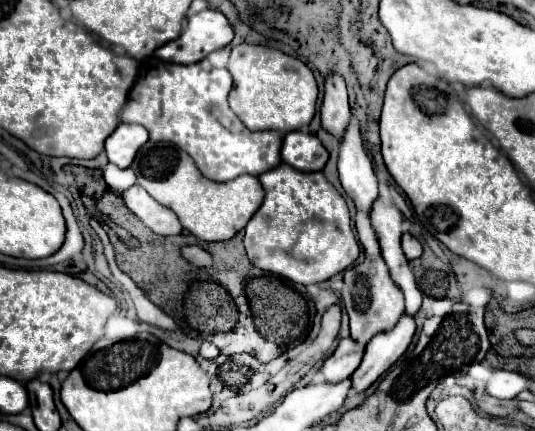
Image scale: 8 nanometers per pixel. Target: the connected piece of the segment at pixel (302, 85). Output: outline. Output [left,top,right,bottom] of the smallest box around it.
[228,44,318,132]

